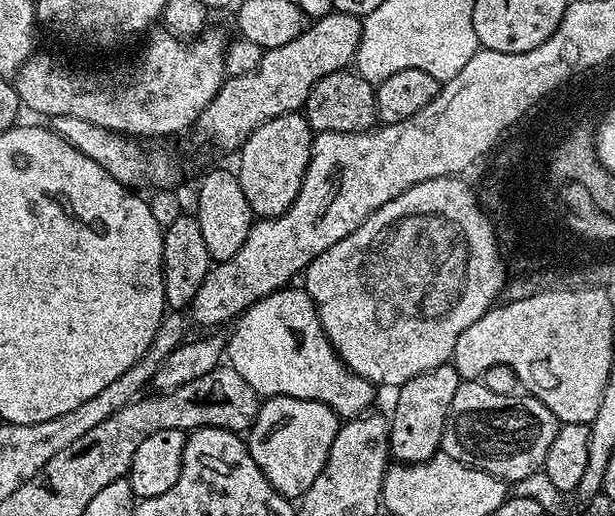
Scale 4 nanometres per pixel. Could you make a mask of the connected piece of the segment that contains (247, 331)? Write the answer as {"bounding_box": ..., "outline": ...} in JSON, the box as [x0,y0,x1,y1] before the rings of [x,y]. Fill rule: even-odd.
{"bounding_box":[227,287,375,418],"outline":[[[281,287],[269,296],[256,301],[240,317],[237,329],[227,336],[227,364],[239,374],[243,374],[243,382],[254,388],[258,397],[290,396],[304,400],[318,400],[336,412],[341,418],[356,418],[368,413],[373,404],[375,386],[364,380],[359,374],[349,371],[341,355],[337,353],[321,319],[317,313],[317,305],[309,297],[304,287]]]}

